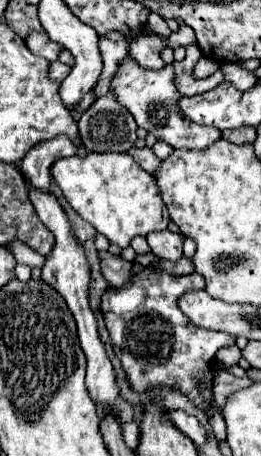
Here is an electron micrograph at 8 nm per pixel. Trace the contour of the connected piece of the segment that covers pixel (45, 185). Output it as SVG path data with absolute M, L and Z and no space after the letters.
M53 138L53 142L41 142L41 146L35 146L25 154L21 160L21 174L25 180L39 192L49 192L51 188L51 166L59 158L69 158L77 154L77 146L69 142L69 138Z

